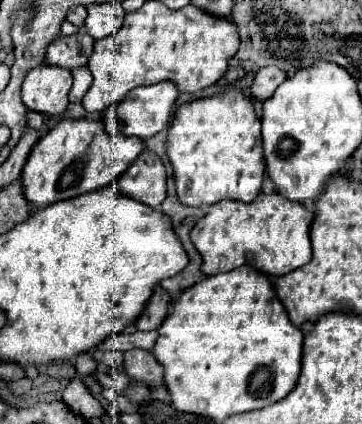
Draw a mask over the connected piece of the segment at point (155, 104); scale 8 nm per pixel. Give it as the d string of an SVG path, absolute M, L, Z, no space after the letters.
M162 81L150 87L138 87L136 91L130 91L130 95L126 95L126 99L118 107L110 107L103 112L102 120L106 123L106 131L110 135L126 135L126 137L134 135L140 139L148 139L168 127L176 97L178 89L170 81Z

